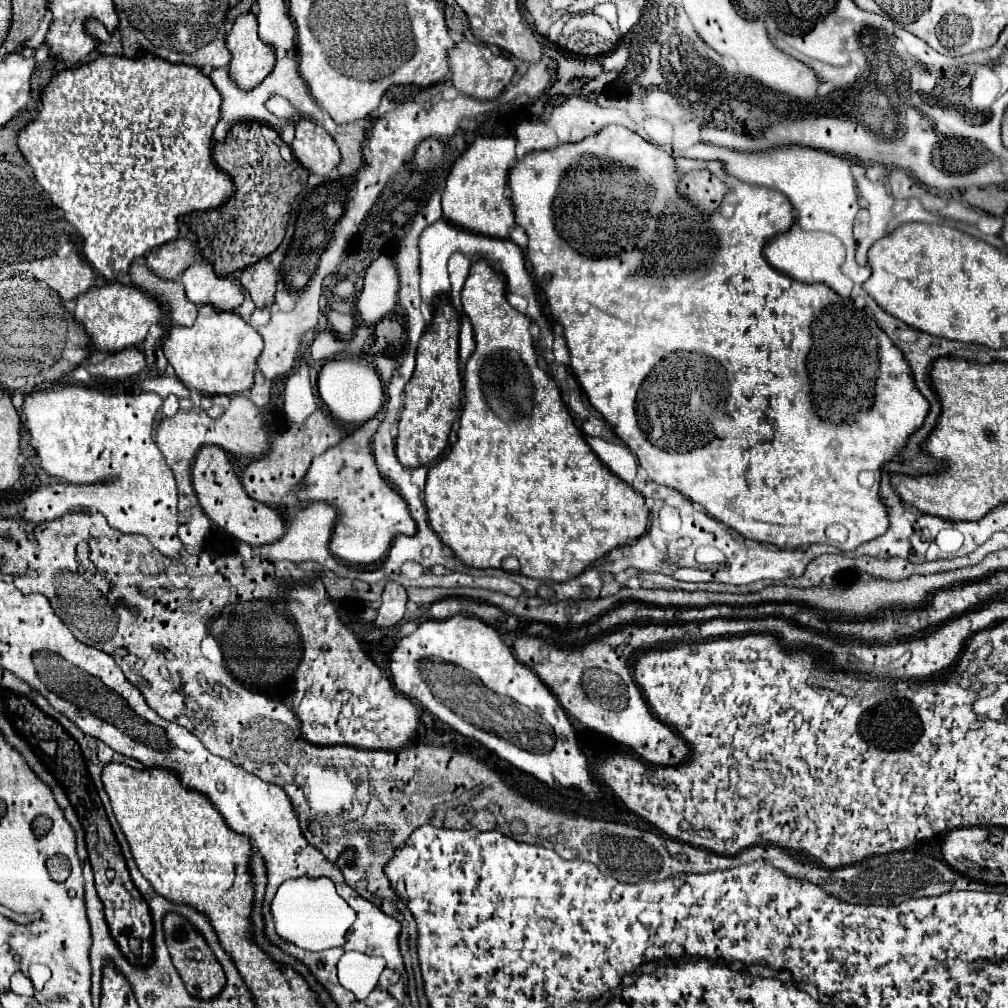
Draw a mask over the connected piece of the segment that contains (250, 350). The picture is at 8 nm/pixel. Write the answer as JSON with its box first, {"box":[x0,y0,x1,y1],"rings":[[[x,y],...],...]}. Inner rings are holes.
{"box":[164,305,262,395],"rings":[[[202,305],[198,309],[196,323],[192,327],[174,327],[164,339],[164,355],[174,367],[176,377],[188,387],[202,395],[238,395],[250,391],[254,385],[256,359],[262,353],[262,337],[236,313],[218,313],[212,305]]]}

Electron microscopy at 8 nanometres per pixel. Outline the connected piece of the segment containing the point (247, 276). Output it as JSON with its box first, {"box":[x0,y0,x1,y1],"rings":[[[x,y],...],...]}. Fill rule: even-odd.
{"box":[240,259,278,309],"rings":[[[268,259],[258,261],[258,265],[250,265],[250,269],[242,271],[240,285],[252,297],[256,307],[264,309],[275,301],[278,273]]]}

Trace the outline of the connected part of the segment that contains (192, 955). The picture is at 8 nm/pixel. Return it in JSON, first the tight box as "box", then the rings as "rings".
{"box":[164,913,226,1001],"rings":[[[170,913],[164,917],[164,933],[166,933],[166,945],[172,955],[172,963],[178,969],[178,973],[186,985],[186,991],[192,997],[202,999],[202,1001],[218,997],[226,985],[226,977],[224,977],[220,963],[216,961],[214,953],[210,953],[210,947],[202,939],[202,935],[184,917],[180,917],[176,913]]]}

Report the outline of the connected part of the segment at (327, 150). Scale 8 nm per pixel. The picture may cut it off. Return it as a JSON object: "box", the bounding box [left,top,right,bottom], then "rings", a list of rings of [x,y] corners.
{"box":[292,121,340,175],"rings":[[[298,121],[292,151],[314,175],[328,175],[340,163],[338,145],[324,127],[314,121]]]}

